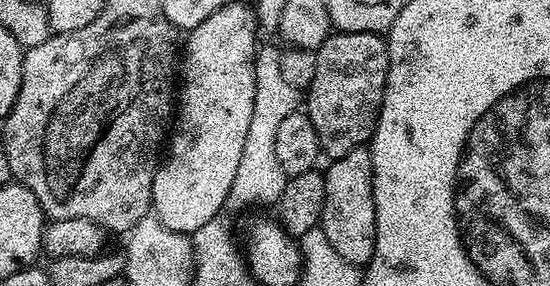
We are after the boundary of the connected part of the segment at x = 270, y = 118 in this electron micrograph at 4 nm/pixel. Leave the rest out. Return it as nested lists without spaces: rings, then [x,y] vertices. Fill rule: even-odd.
[[[275,47],[257,48],[254,56],[254,100],[252,101],[252,121],[248,124],[248,134],[244,136],[244,150],[240,153],[240,165],[236,165],[236,177],[226,198],[226,207],[238,211],[249,203],[277,204],[280,193],[284,193],[287,176],[280,160],[276,158],[276,133],[288,113],[299,110],[300,92],[282,76],[280,70],[280,50]]]

